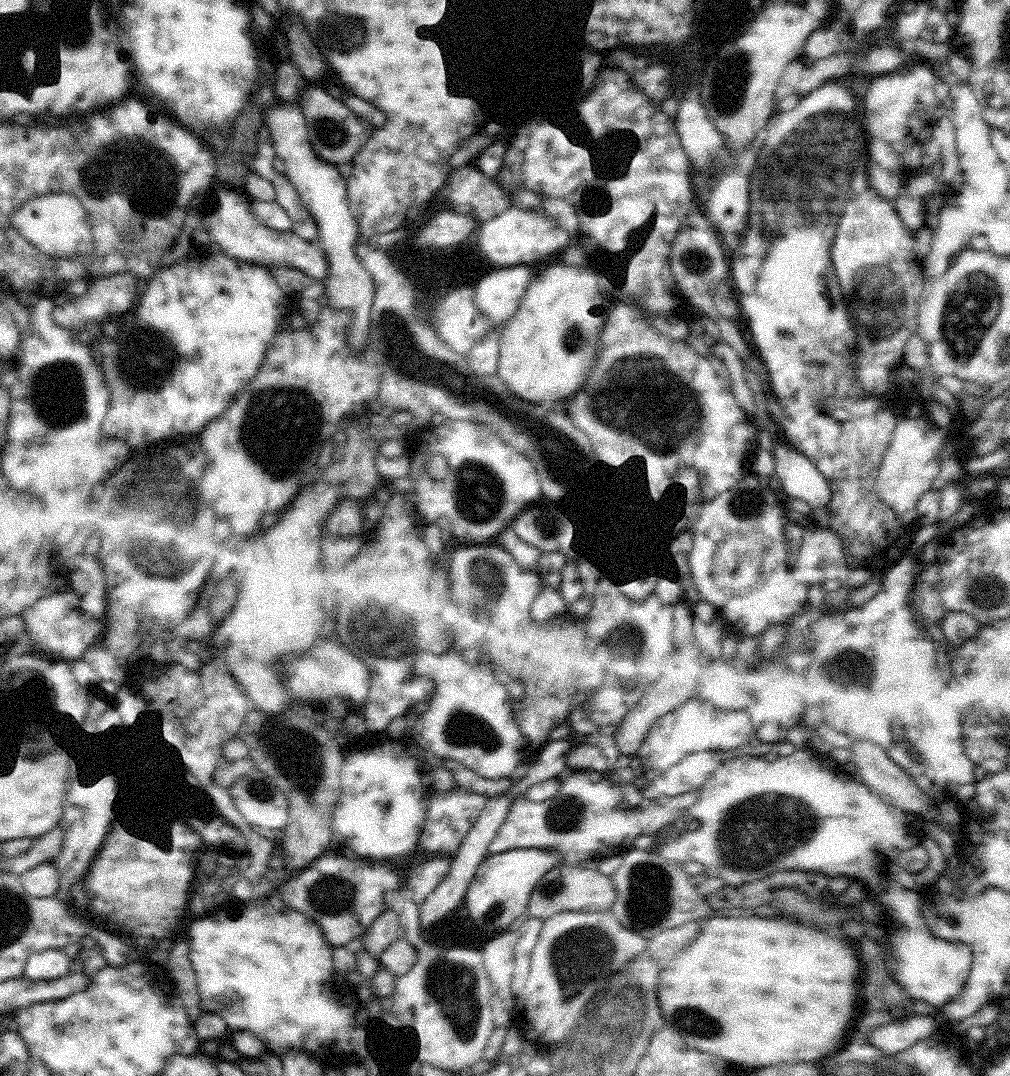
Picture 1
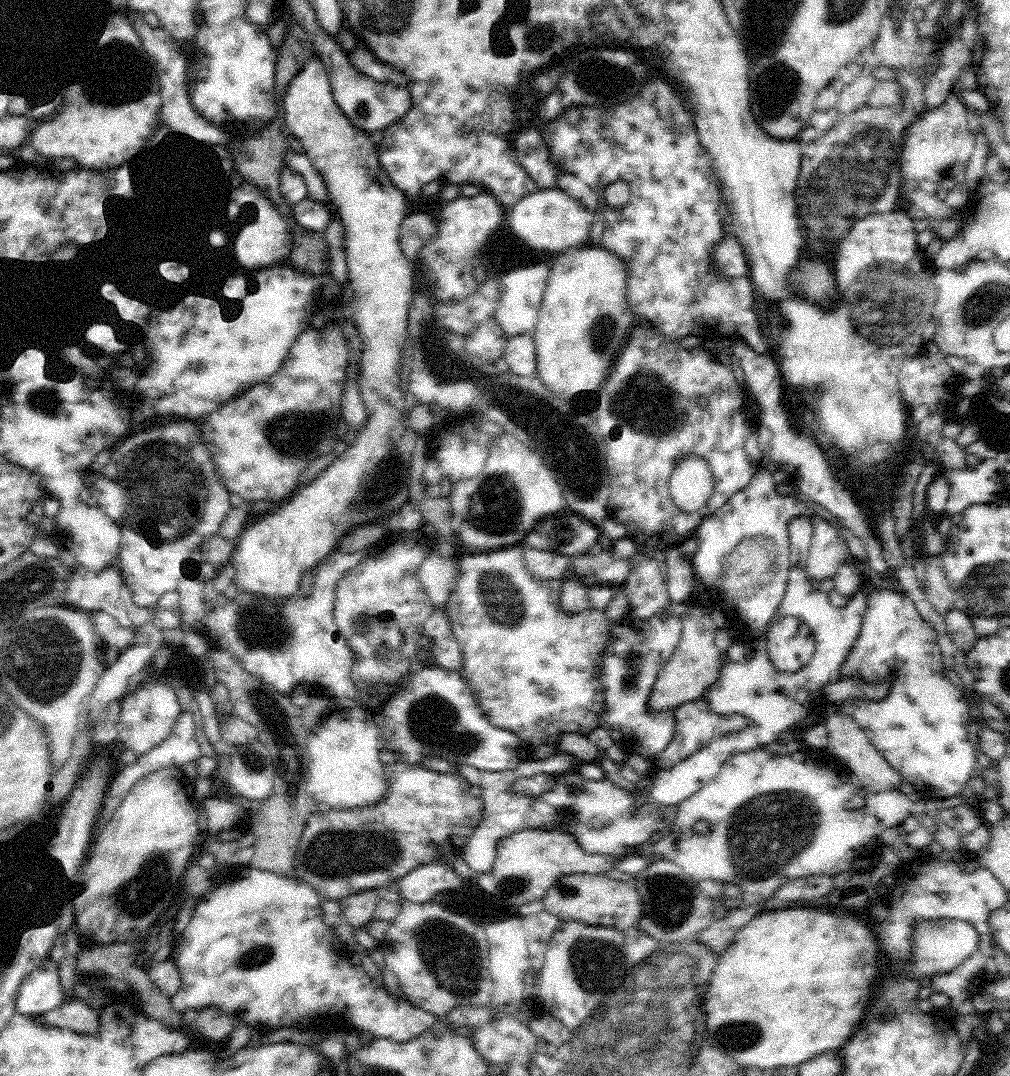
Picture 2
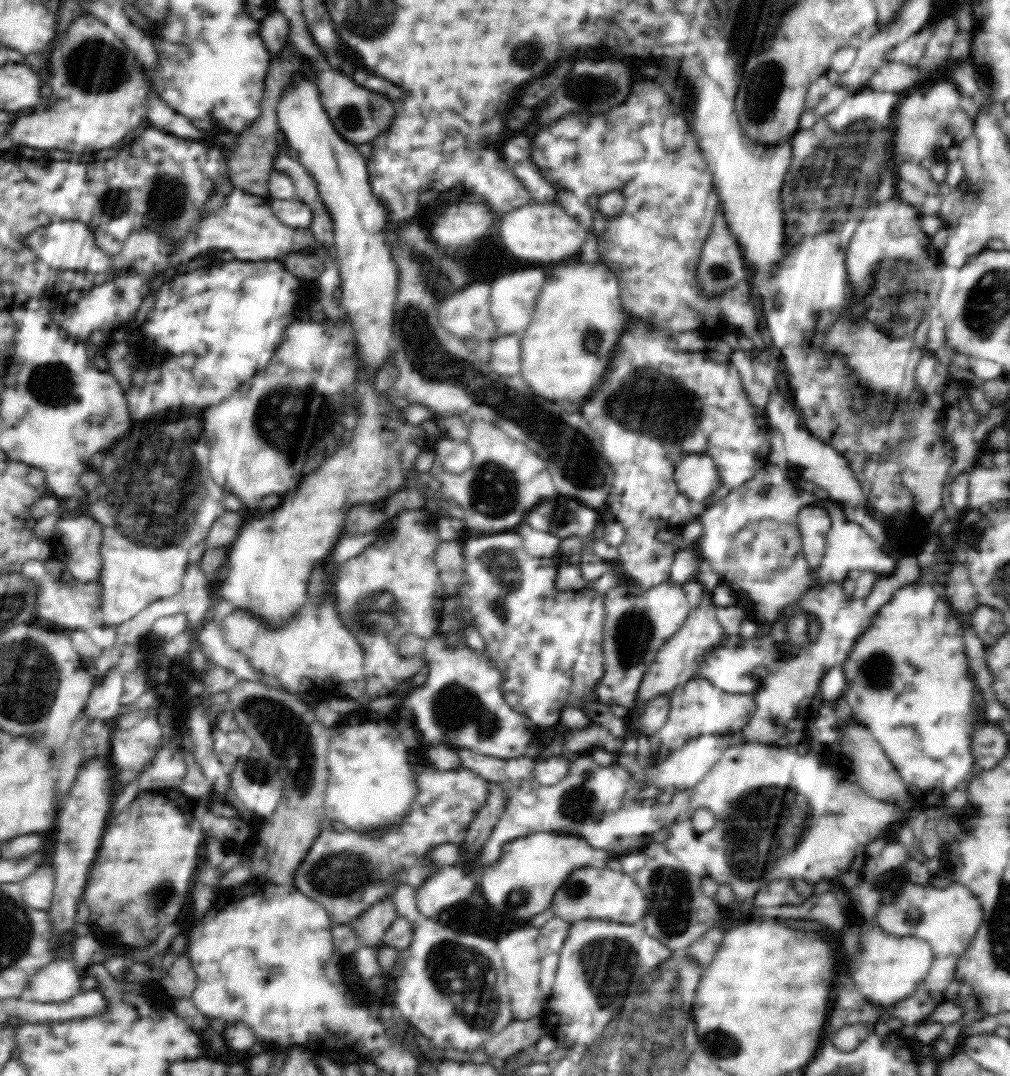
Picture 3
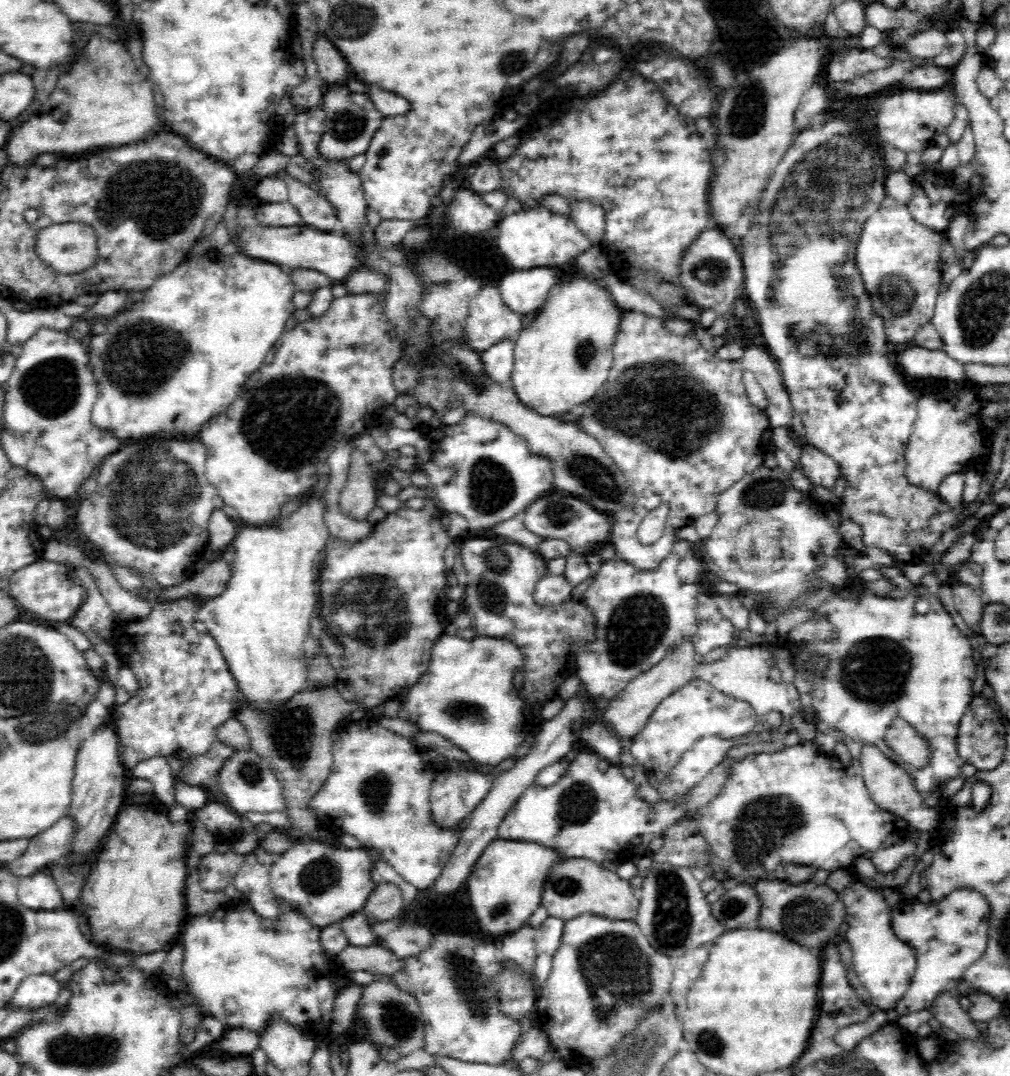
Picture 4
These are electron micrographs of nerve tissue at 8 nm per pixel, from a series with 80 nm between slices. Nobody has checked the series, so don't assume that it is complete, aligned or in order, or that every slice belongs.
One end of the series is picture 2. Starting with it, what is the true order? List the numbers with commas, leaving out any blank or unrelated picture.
2, 3, 1, 4

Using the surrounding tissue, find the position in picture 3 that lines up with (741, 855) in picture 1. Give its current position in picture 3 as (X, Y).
(746, 858)

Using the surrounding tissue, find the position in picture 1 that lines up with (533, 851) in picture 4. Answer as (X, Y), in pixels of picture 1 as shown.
(519, 860)

